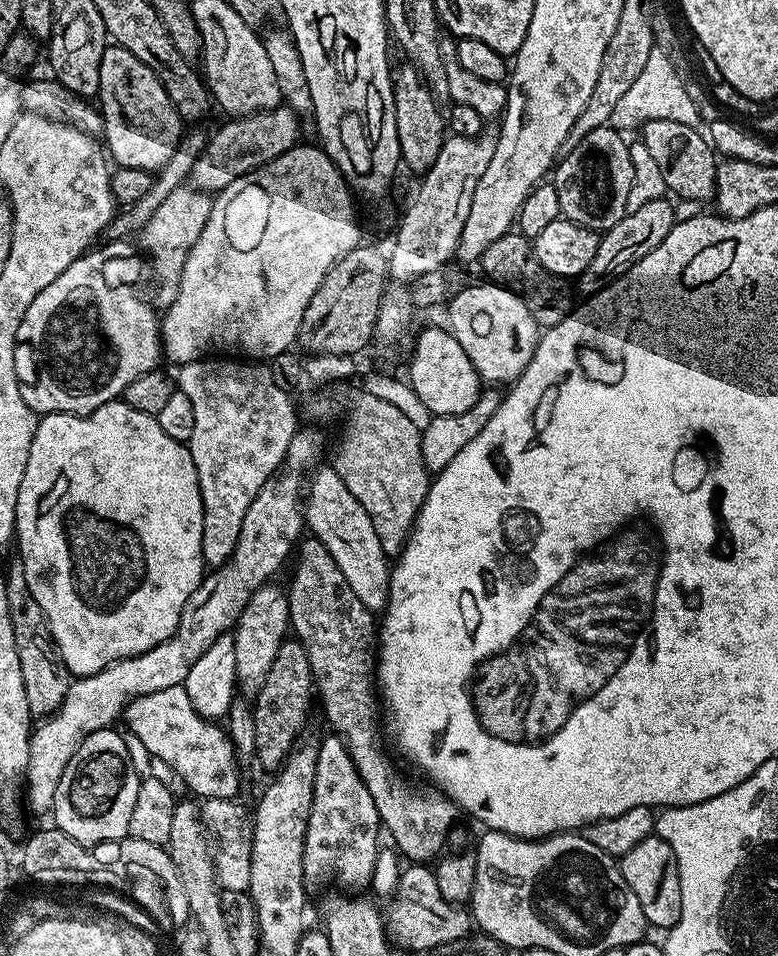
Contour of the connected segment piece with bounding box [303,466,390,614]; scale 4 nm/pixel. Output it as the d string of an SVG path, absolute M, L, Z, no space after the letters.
M331 466L317 467L311 473L303 502L307 531L318 542L322 542L326 550L330 550L330 558L334 558L334 562L338 562L338 570L346 574L350 590L358 594L358 602L362 602L362 606L366 606L373 614L383 613L388 606L390 560L382 550L378 534L374 534L370 514L362 510L362 502L358 502L358 498L346 490L346 482L338 478Z

